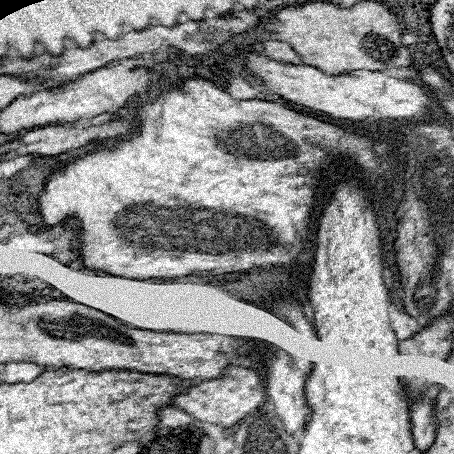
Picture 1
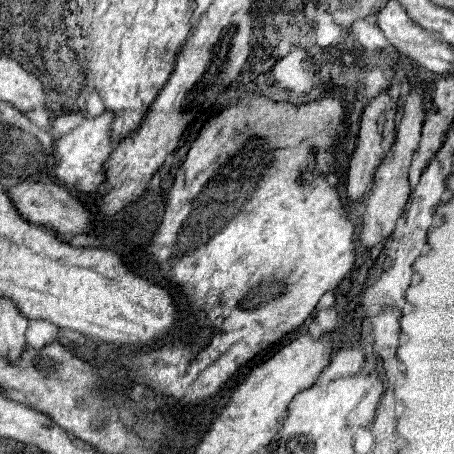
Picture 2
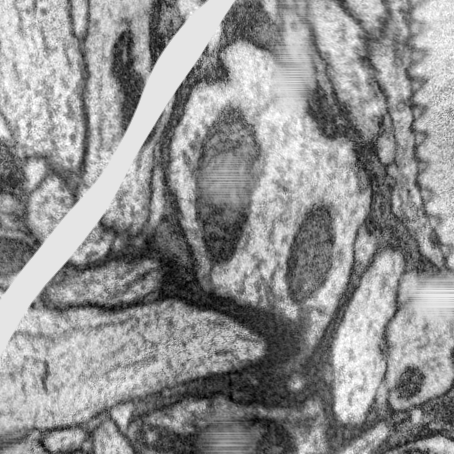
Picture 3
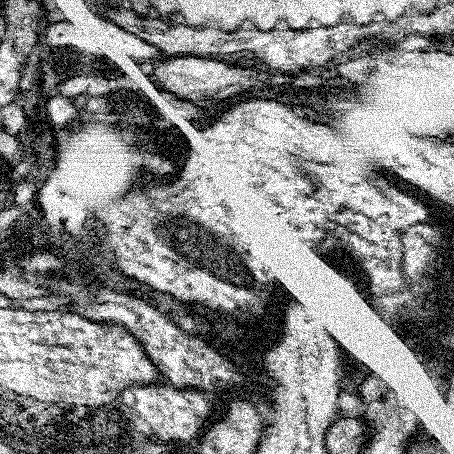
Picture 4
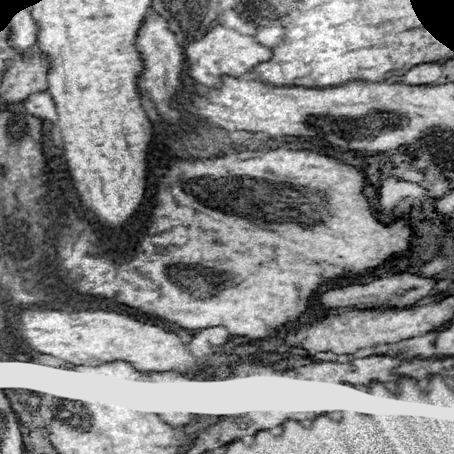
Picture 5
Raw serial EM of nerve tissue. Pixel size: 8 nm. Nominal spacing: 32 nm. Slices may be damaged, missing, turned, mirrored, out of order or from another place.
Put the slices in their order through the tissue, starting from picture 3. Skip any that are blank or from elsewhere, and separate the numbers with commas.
3, 1, 5, 2, 4

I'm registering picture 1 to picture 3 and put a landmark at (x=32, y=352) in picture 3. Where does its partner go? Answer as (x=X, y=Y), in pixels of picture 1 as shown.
(x=340, y=449)

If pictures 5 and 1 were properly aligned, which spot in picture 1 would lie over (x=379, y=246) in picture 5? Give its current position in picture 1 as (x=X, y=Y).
(x=79, y=184)

